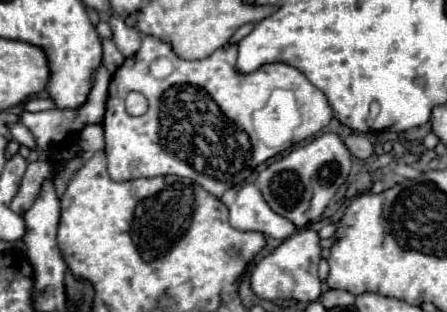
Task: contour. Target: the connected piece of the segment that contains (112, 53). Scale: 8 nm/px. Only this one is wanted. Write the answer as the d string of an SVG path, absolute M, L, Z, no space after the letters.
M103 38L101 42L103 42L103 64L109 68L109 72L115 72L123 64L125 58L121 56L121 52L115 48L115 44L111 40Z

